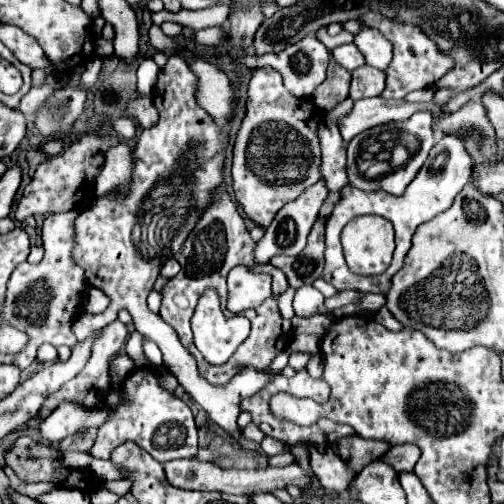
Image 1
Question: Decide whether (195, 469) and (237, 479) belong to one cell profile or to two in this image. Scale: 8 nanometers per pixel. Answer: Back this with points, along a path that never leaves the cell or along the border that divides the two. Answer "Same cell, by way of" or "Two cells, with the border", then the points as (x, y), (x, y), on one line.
Same cell, by way of (216, 476)

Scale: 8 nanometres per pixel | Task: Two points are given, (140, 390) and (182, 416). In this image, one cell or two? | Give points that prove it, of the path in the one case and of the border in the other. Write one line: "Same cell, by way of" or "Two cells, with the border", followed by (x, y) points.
Same cell, by way of (159, 408)

